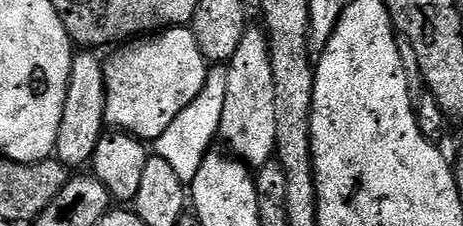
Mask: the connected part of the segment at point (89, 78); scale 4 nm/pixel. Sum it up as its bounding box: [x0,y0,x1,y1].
[53,51,107,171]

